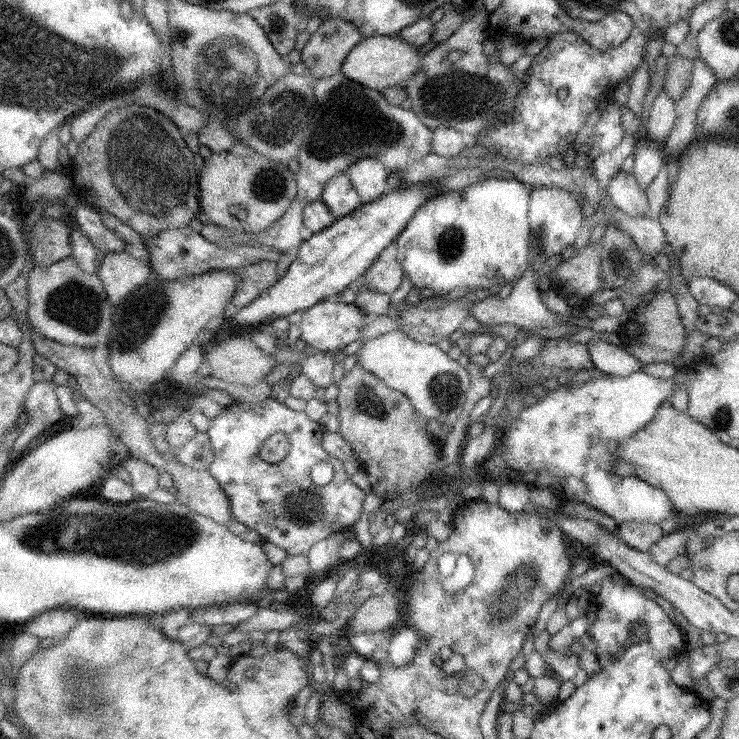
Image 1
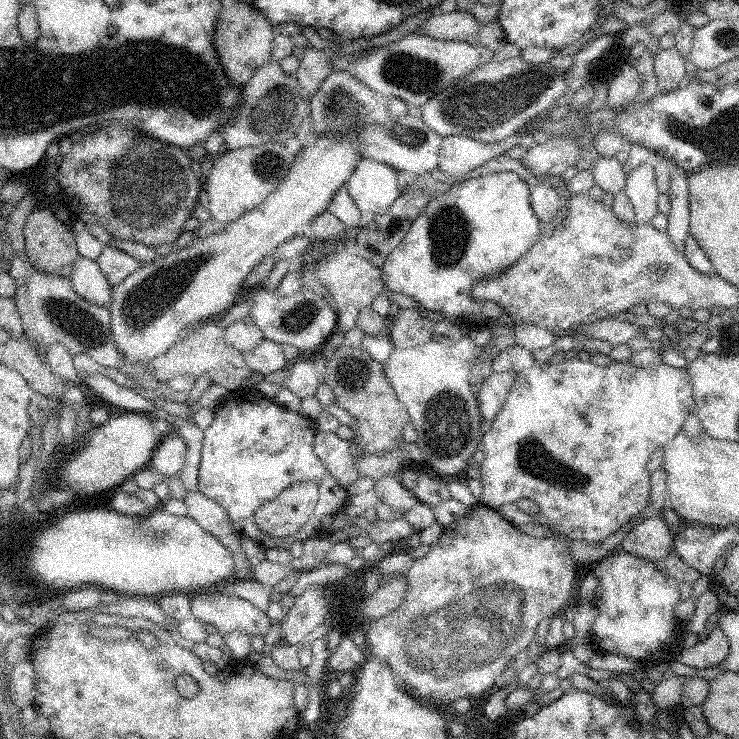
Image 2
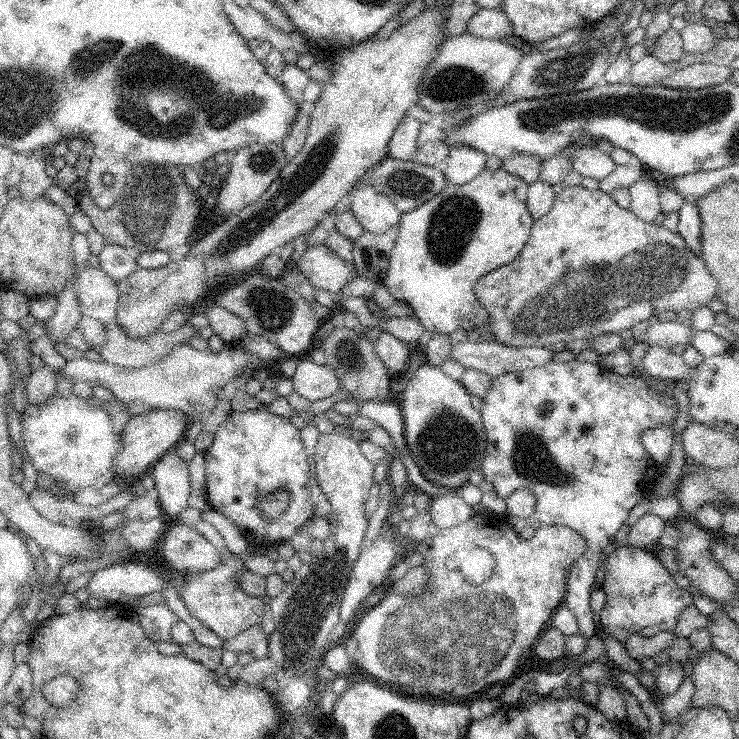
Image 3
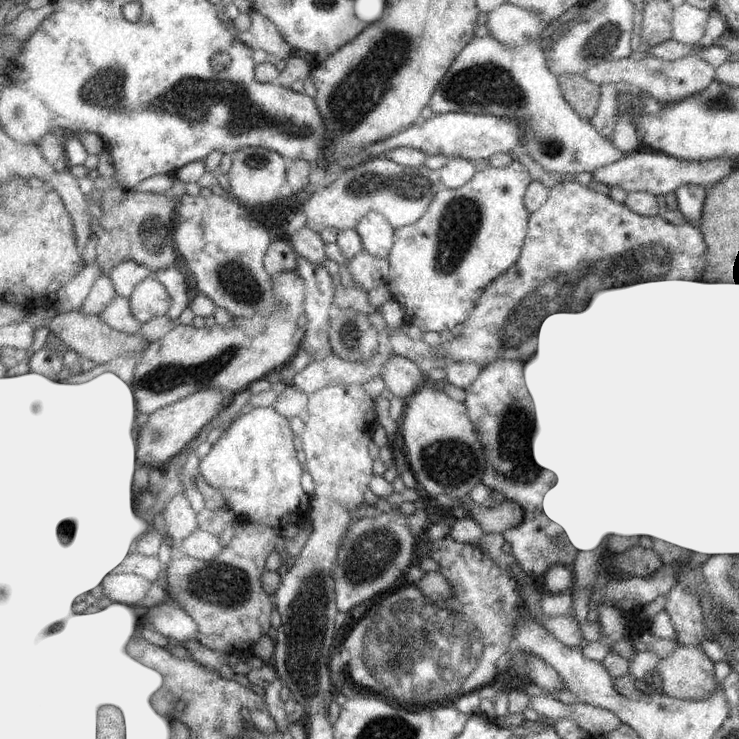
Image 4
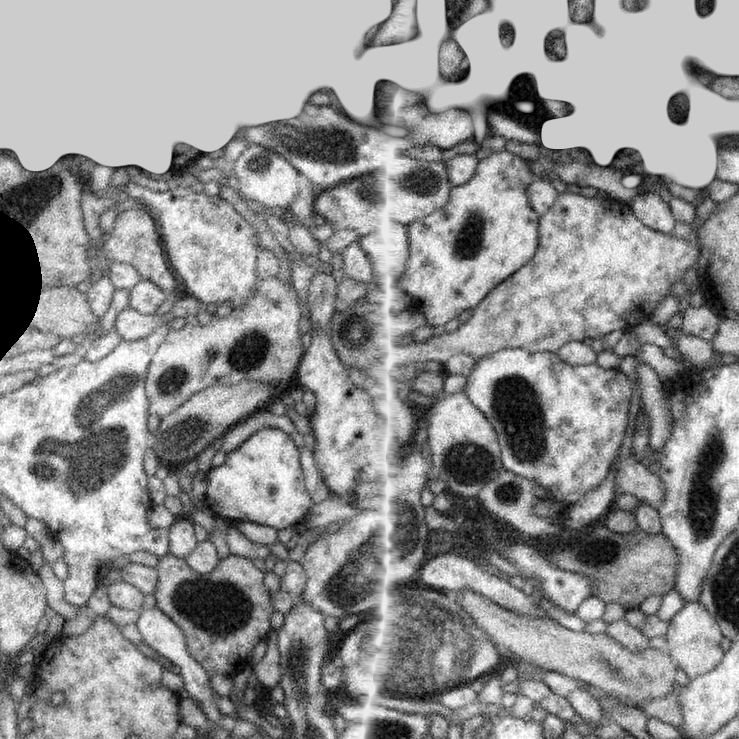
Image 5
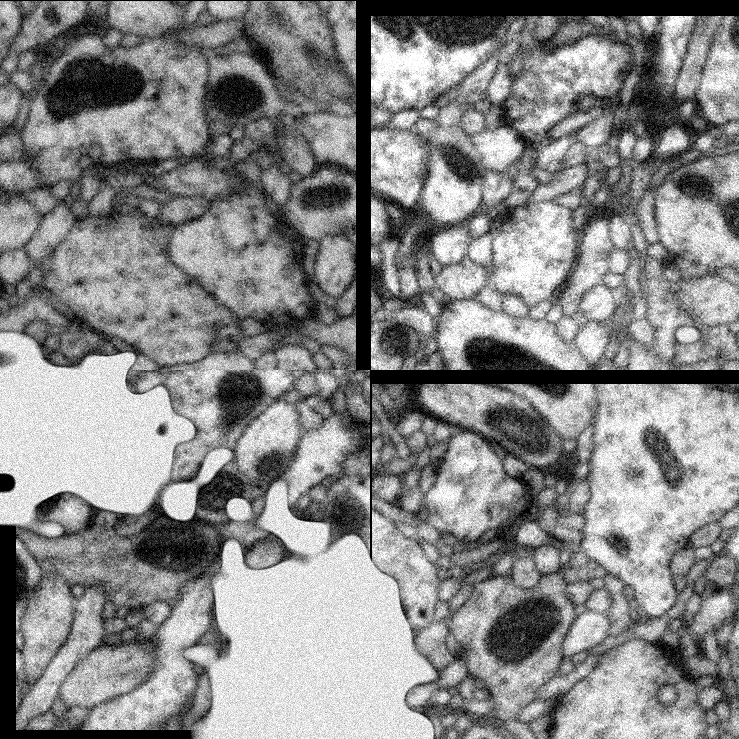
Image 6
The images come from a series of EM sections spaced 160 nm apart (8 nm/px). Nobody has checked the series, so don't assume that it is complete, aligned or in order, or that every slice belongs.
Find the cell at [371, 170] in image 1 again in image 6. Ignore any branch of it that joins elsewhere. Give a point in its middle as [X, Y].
[336, 260]

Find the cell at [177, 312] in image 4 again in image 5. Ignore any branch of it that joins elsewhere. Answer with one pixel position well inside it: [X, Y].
[70, 450]

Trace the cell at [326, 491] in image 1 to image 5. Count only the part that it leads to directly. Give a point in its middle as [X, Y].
[262, 483]

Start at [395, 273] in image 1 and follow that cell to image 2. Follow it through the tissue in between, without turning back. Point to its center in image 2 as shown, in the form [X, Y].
[354, 282]

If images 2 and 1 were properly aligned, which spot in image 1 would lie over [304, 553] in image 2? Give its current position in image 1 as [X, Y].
[313, 547]

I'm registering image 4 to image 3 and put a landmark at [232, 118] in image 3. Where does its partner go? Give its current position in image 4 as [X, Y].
[229, 118]

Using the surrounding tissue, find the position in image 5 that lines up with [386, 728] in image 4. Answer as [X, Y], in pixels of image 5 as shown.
[391, 720]

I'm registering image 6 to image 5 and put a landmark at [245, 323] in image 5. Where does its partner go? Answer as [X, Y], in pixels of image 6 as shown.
[488, 338]

